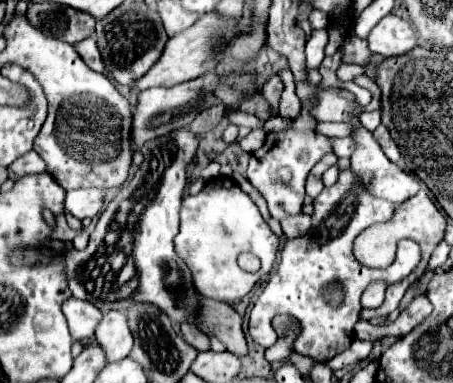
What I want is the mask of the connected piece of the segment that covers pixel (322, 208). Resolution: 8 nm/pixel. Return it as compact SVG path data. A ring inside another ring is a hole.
M351 168L343 170L339 174L339 180L335 186L325 188L315 198L315 212L313 212L313 226L311 230L295 240L287 240L281 262L277 270L269 276L269 282L261 296L257 298L251 318L249 318L249 334L251 338L269 348L271 336L275 332L271 330L271 320L277 314L291 314L301 322L301 334L297 340L297 352L303 356L309 356L317 362L327 362L339 352L347 350L347 346L353 342L353 326L359 320L361 312L361 294L365 286L371 280L385 280L387 284L393 284L401 278L405 278L421 260L419 244L413 240L399 240L397 242L397 258L387 268L367 268L359 264L353 256L353 240L371 224L389 222L393 216L395 206L387 200L373 198L365 188L361 188L351 174ZM341 280L345 288L345 302L339 308L333 308L325 302L321 296L321 288L327 282Z

